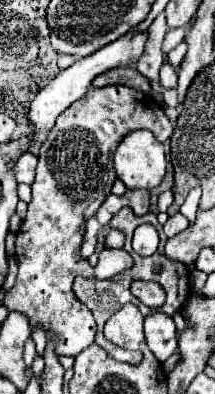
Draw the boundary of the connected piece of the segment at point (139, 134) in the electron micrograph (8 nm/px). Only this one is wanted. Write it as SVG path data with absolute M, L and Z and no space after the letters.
M133 131L113 155L117 177L127 189L153 189L165 177L165 151L151 131Z

